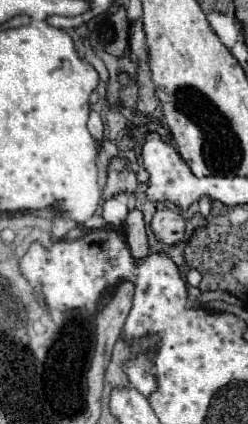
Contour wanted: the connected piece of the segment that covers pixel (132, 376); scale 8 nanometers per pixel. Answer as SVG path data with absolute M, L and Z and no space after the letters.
M139 355L135 361L125 363L125 373L131 387L135 387L145 397L149 397L153 389L157 389L157 381L151 367L153 367L153 361L149 355Z

